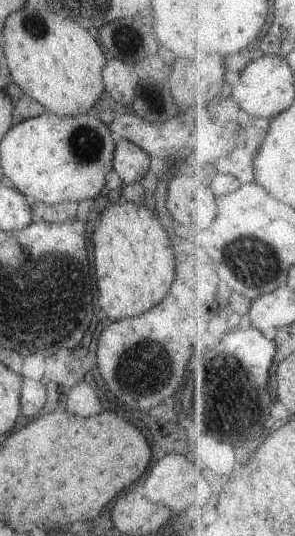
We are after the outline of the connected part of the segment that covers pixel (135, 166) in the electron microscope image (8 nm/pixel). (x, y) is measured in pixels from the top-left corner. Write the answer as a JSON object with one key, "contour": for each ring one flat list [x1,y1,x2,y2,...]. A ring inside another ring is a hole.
{"contour":[[126,139,114,142,112,170,123,183,140,182,148,170,150,157,138,145]]}

